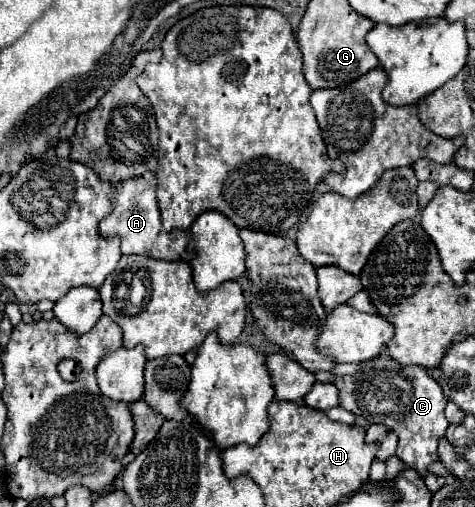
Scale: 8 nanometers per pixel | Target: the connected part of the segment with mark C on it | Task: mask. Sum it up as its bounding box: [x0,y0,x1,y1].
[334,353,448,477]

